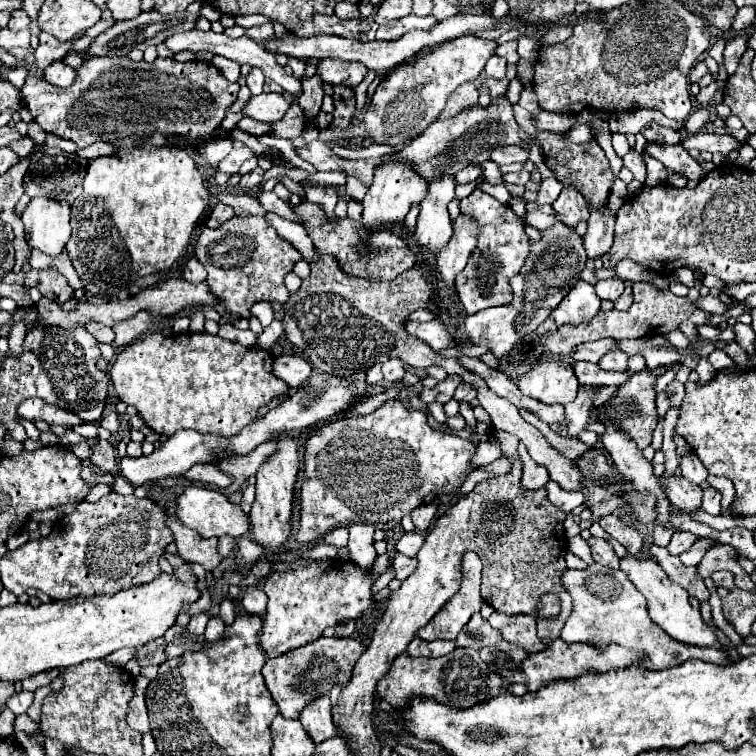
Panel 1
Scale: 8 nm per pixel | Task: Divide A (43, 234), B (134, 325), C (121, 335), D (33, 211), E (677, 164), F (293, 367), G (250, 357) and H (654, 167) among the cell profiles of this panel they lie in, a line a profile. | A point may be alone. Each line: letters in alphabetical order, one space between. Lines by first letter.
A D
B C
E
F
G
H

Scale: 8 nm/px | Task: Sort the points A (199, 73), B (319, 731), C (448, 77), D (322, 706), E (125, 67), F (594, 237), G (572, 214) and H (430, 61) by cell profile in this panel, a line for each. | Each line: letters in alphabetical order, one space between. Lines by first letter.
A E
B D
C H
F
G

